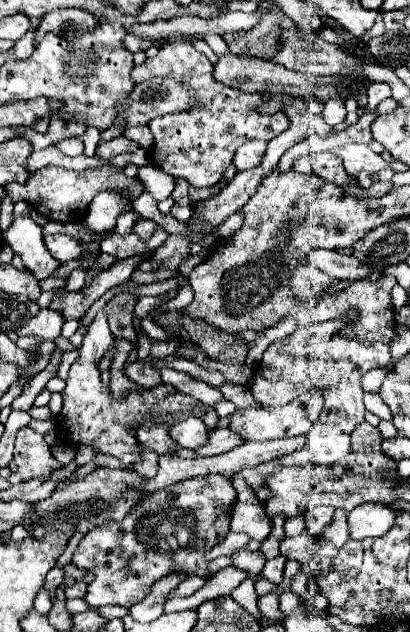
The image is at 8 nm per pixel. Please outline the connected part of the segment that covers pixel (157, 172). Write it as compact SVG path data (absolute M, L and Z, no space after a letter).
M153 164L141 166L137 178L145 184L147 192L155 198L155 202L163 202L165 198L169 198L175 186L175 178L165 174L159 166L153 166Z

